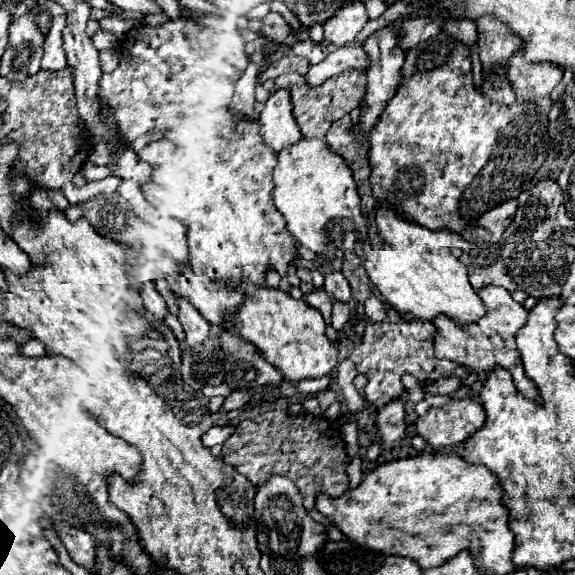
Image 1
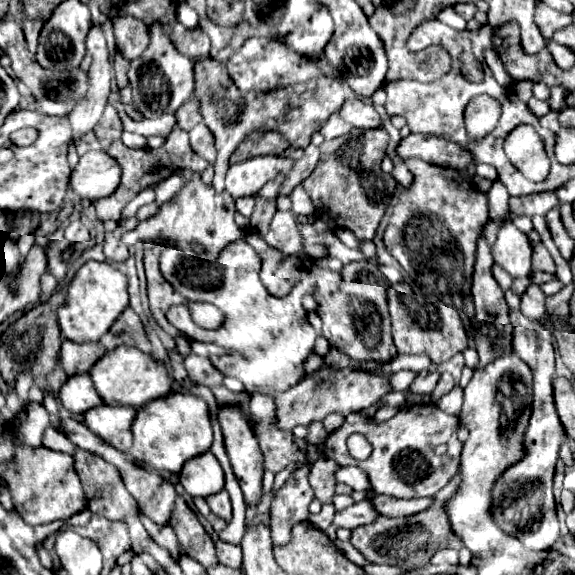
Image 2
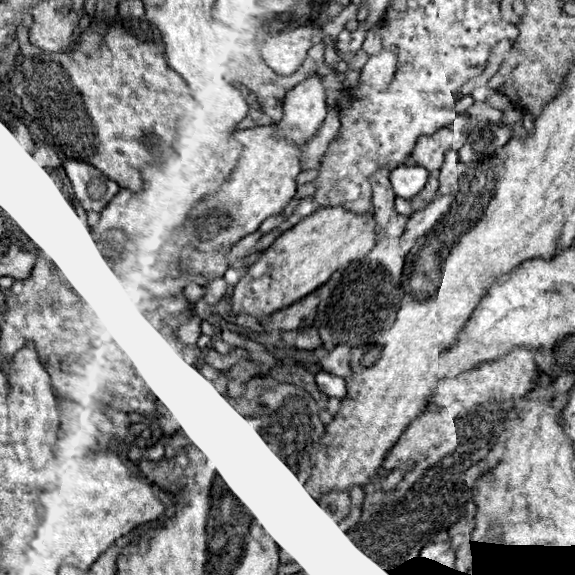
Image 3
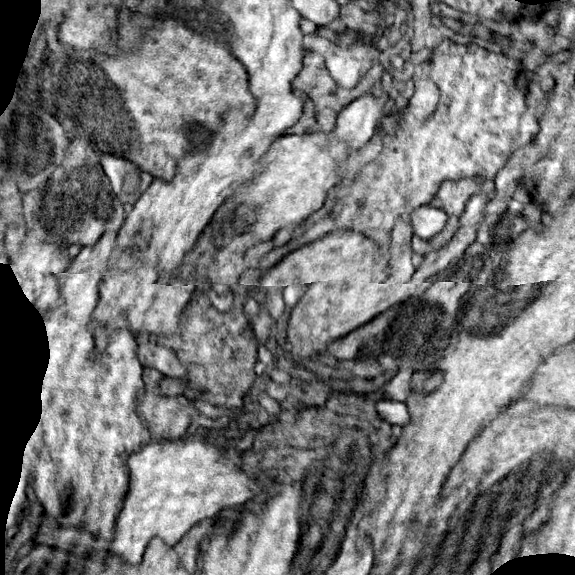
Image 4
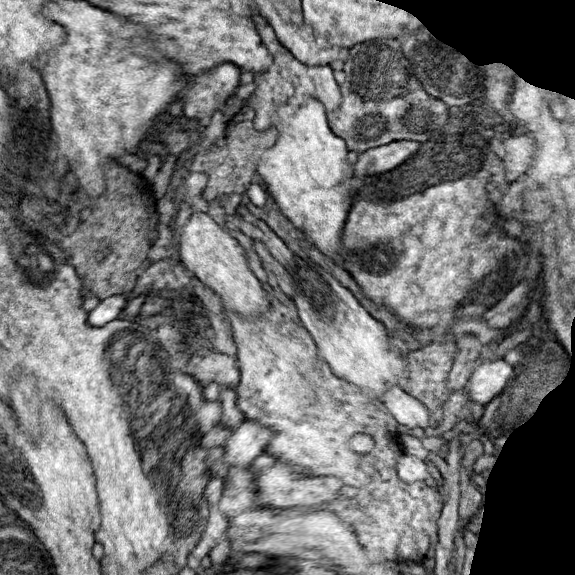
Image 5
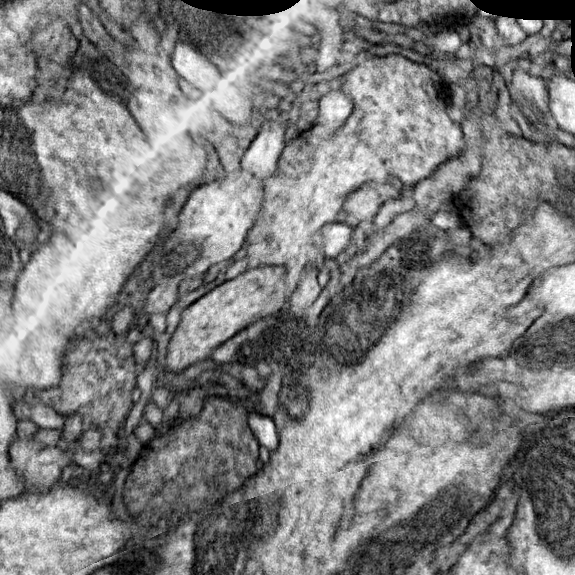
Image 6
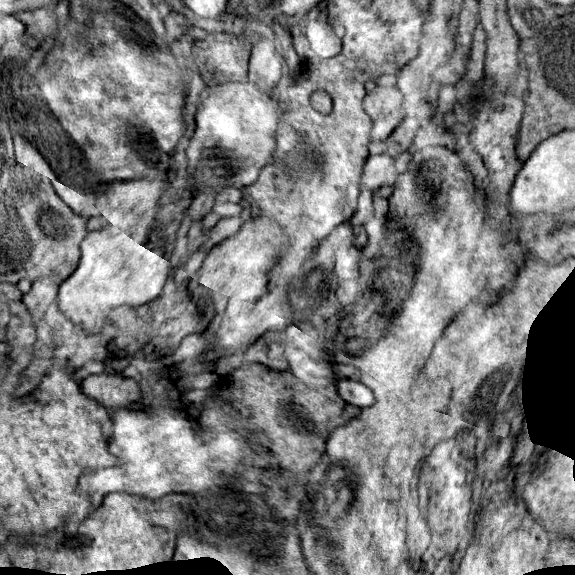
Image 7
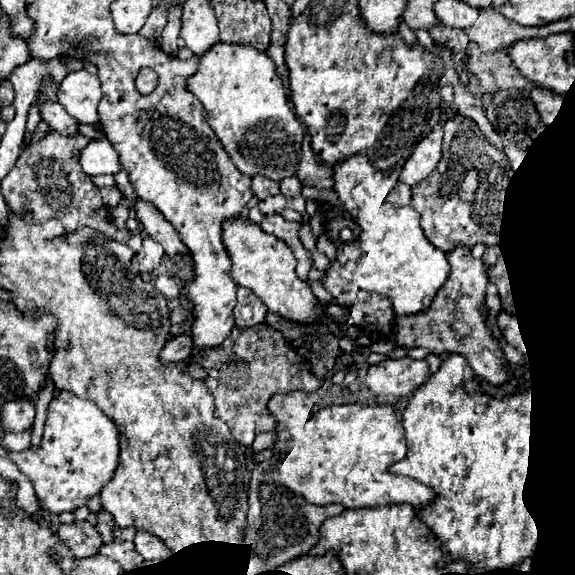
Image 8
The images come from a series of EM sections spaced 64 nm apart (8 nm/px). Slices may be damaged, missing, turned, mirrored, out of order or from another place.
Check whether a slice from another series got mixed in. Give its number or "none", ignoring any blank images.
2

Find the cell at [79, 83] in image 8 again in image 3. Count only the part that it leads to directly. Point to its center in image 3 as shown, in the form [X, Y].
[429, 152]

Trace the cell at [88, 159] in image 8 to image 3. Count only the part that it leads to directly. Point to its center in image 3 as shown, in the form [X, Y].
[407, 181]

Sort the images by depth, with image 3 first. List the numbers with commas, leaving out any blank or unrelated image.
3, 4, 6, 1, 5, 7, 8

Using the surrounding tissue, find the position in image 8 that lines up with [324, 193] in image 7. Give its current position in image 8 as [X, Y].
[168, 179]

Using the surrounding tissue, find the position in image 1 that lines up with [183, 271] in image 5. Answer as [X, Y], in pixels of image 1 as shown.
[272, 377]

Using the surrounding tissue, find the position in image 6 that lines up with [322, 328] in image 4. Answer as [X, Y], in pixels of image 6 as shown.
[202, 338]

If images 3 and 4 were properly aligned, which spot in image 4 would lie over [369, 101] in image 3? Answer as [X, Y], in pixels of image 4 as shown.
[409, 134]

